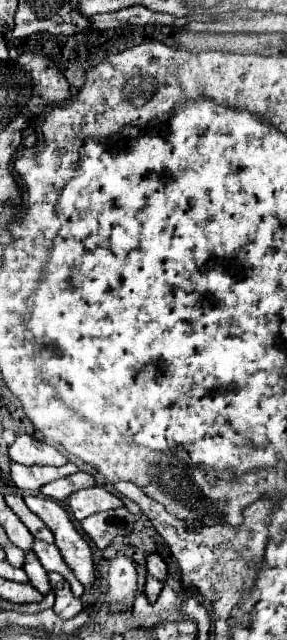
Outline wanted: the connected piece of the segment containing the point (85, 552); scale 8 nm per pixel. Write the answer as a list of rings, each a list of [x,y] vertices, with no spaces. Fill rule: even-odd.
[[[43,495],[25,497],[25,503],[53,531],[55,545],[59,547],[65,563],[71,567],[71,571],[81,581],[81,585],[85,589],[91,589],[95,581],[93,553],[89,543],[83,539],[83,535],[79,535],[79,531],[73,527],[67,511],[57,501],[47,499]]]

